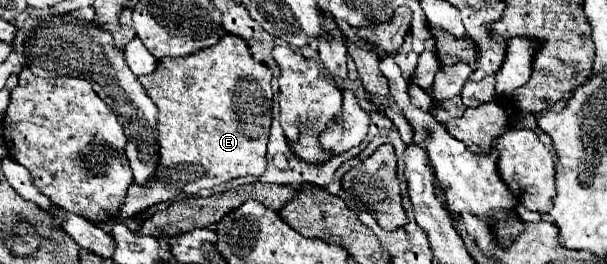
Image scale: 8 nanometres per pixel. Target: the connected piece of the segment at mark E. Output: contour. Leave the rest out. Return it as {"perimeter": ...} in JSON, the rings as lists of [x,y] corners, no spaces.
{"perimeter":[[[226,34],[218,44],[198,50],[182,58],[162,58],[158,66],[148,76],[138,76],[140,84],[148,96],[158,106],[158,126],[160,126],[160,168],[156,178],[146,186],[132,184],[126,194],[126,204],[120,208],[114,220],[138,214],[154,204],[166,202],[178,194],[196,194],[202,188],[214,188],[238,176],[260,176],[266,170],[266,144],[272,124],[272,70],[252,58],[248,44]]]}

